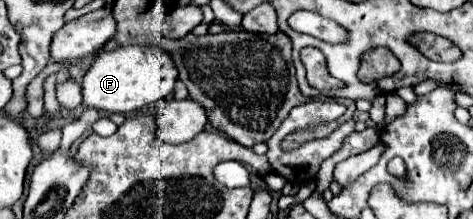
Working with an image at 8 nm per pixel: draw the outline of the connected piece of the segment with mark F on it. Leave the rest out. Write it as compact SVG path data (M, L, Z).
M123 46L95 56L83 76L83 104L105 112L131 112L173 94L177 68L173 60L153 46Z

